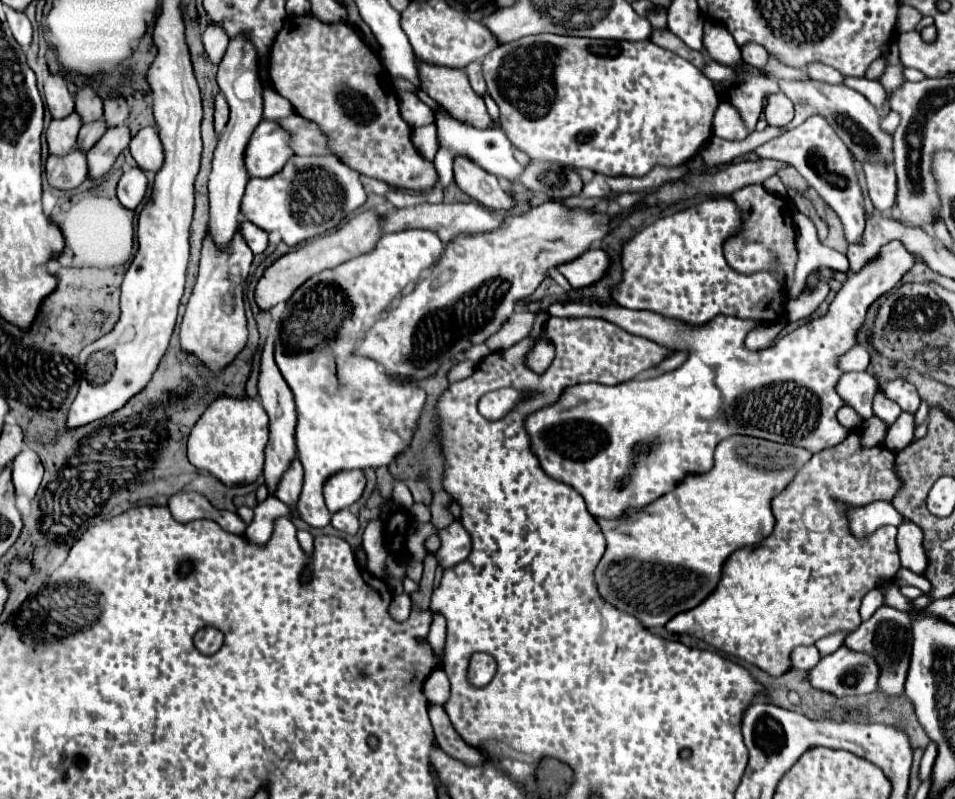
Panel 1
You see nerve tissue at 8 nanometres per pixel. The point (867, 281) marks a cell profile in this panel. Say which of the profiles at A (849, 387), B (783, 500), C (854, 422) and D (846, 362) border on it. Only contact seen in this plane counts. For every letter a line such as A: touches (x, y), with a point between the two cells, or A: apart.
A: touches (838, 392)
B: touches (833, 445)
C: touches (838, 420)
D: touches (843, 355)

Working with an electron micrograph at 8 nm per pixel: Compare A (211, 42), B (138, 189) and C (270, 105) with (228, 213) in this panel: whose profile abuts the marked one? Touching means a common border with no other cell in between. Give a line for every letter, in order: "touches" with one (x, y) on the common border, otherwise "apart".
A: touches (225, 53)
B: apart
C: touches (262, 100)

